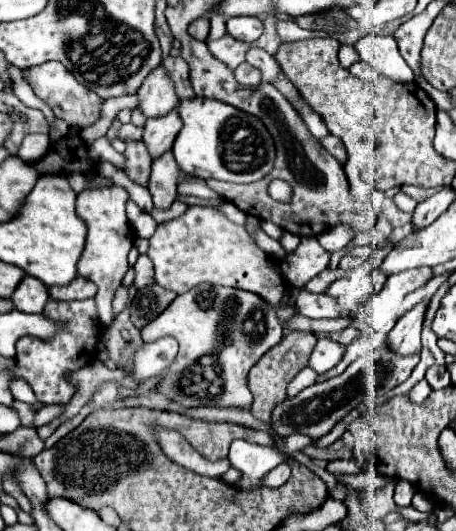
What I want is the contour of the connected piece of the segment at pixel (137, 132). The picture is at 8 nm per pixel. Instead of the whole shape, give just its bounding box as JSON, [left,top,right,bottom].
[117,124,144,141]

